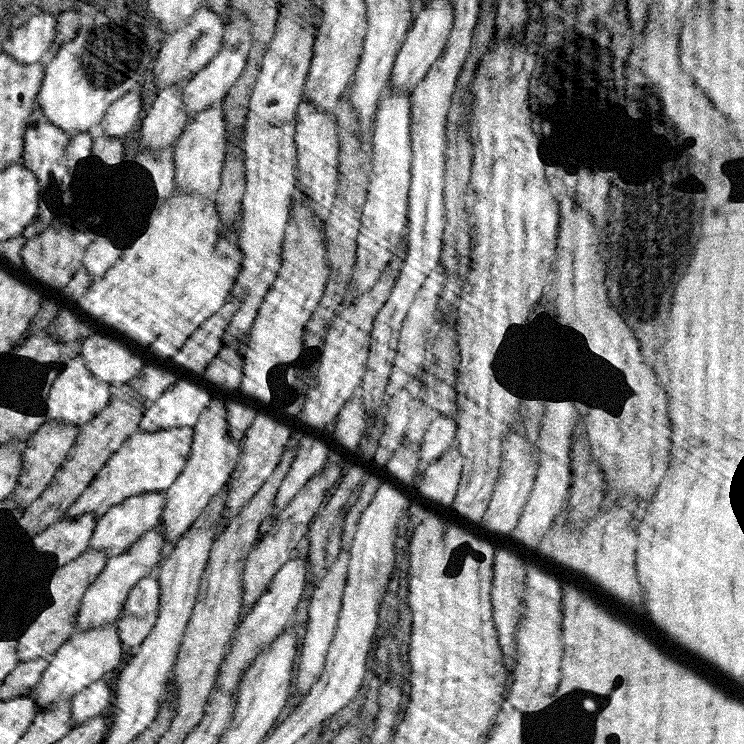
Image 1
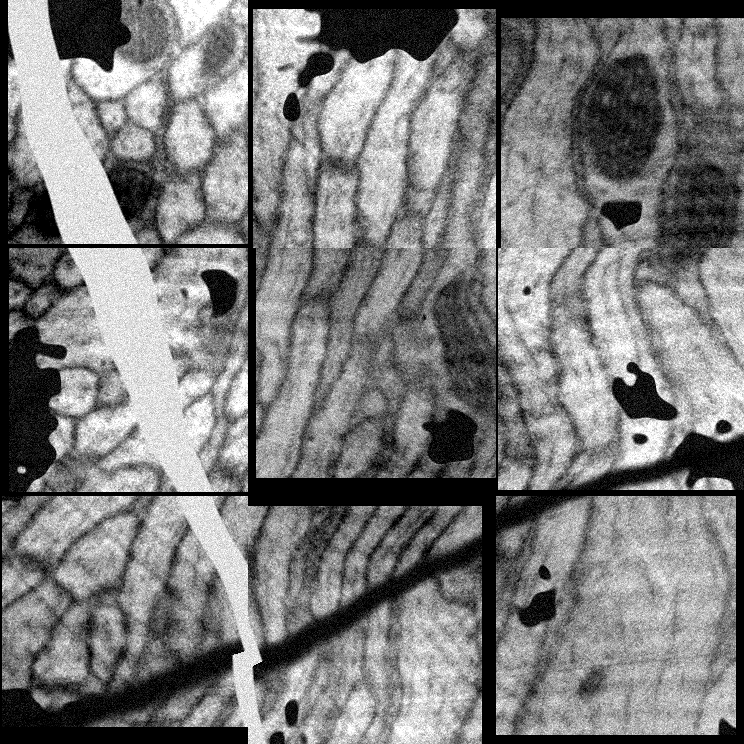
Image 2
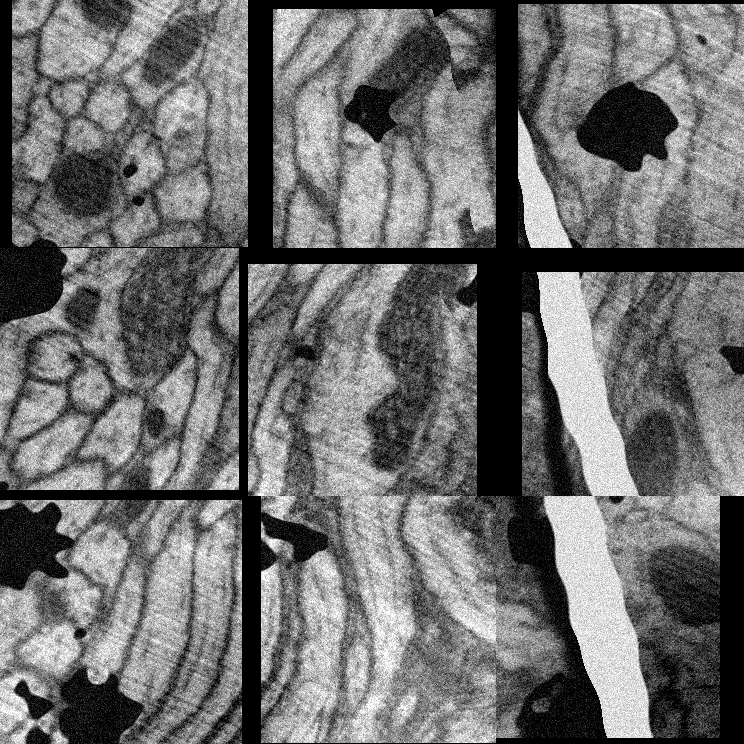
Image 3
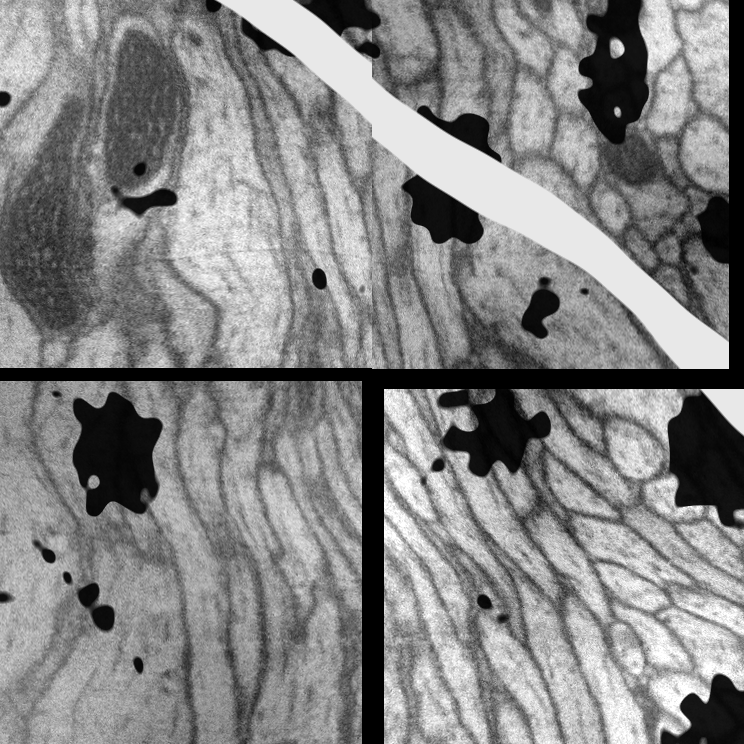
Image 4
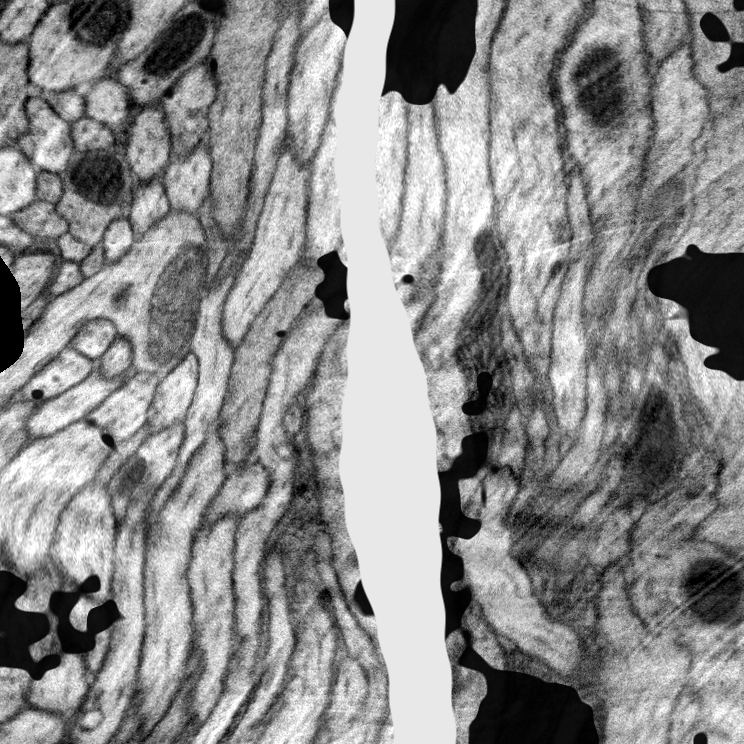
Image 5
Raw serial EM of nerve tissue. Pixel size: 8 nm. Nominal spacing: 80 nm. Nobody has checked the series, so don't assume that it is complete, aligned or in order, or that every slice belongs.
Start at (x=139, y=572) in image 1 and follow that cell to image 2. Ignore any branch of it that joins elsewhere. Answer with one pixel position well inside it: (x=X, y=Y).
(x=64, y=662)

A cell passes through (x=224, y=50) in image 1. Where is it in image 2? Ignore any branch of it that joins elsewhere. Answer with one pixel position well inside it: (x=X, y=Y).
(x=224, y=106)

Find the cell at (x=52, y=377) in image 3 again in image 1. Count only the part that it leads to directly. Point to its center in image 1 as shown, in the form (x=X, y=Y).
(x=112, y=355)

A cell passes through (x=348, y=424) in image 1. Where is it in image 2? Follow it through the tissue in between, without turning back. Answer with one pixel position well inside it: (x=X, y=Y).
(x=360, y=447)

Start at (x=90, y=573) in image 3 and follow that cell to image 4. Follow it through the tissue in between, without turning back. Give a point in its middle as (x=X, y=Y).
(x=636, y=591)

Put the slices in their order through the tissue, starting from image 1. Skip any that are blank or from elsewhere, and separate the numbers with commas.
1, 4, 2, 5, 3

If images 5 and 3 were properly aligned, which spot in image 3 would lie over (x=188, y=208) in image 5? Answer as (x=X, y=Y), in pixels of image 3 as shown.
(x=187, y=209)

